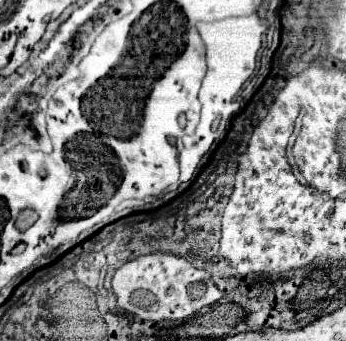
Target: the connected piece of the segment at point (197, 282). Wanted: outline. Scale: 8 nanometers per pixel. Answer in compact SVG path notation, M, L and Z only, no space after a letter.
M161 252L139 256L117 268L113 276L113 292L119 308L129 314L151 314L151 322L193 318L201 308L219 302L223 296L209 272L197 270L181 256Z

